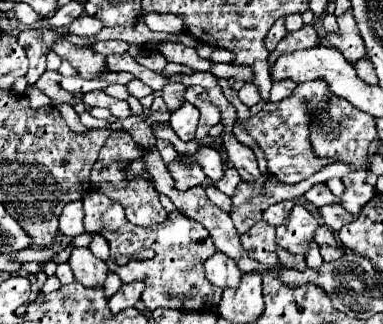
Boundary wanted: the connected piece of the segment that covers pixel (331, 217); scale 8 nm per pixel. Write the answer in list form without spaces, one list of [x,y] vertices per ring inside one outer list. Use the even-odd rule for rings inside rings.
[[[323,205],[323,207],[319,207],[319,213],[321,213],[321,217],[323,217],[323,223],[333,231],[333,233],[337,233],[343,225],[347,225],[347,223],[351,223],[353,221],[353,217],[347,217],[347,211],[343,209],[343,205]]]

